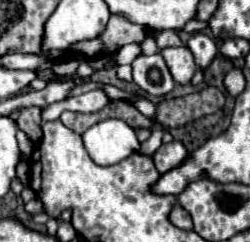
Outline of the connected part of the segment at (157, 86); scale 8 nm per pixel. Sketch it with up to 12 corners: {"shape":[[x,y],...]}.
{"shape":[[160,52],[136,56],[134,82],[162,98],[174,80]]}

